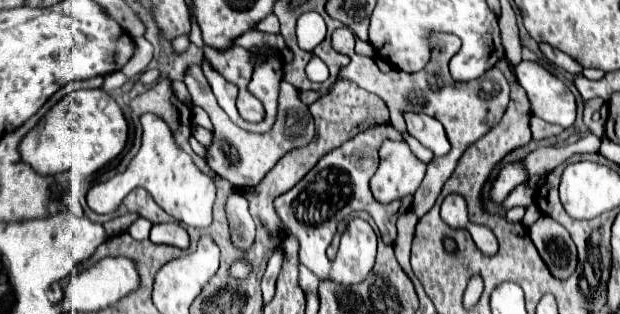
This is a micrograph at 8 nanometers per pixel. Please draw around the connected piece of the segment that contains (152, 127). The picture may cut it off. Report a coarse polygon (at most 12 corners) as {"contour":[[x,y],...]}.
{"contour":[[142,114],[138,156],[92,186],[88,206],[116,212],[144,188],[178,222],[212,224],[214,180],[160,116]]}

